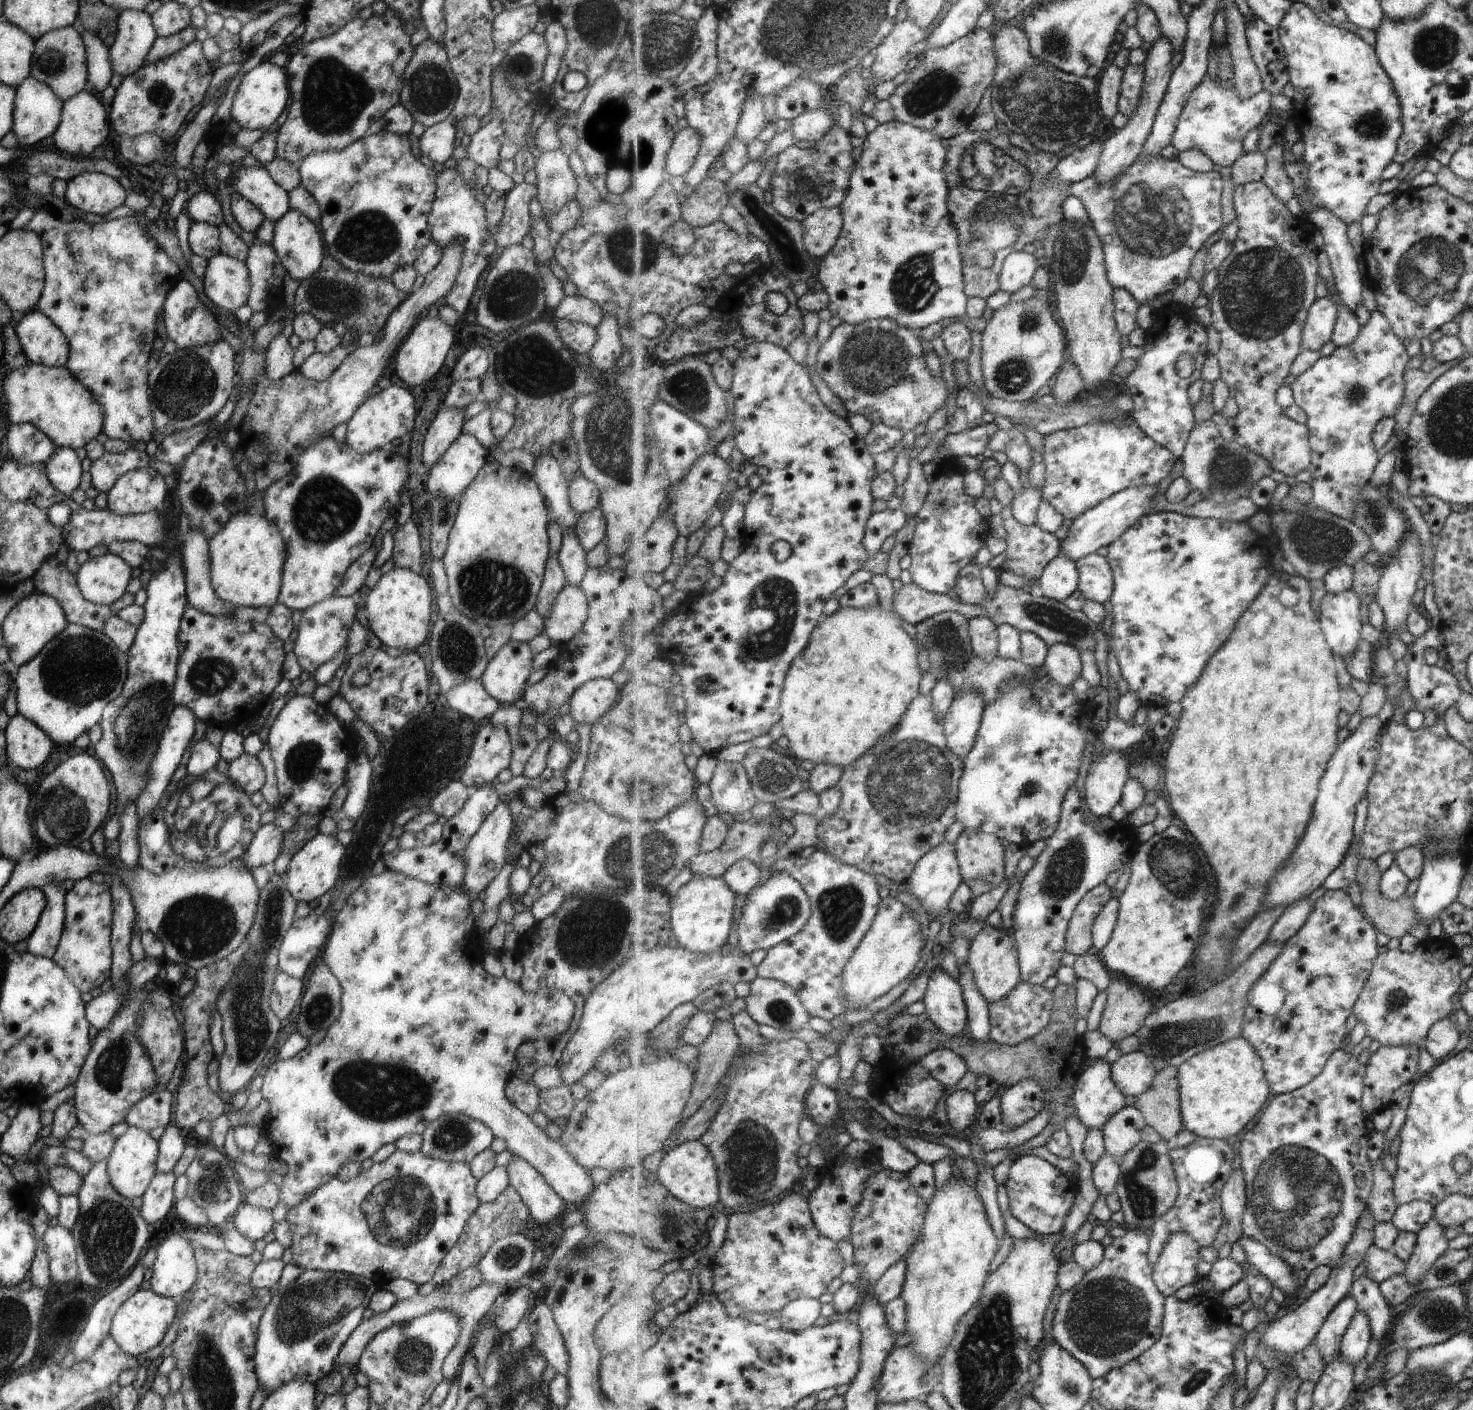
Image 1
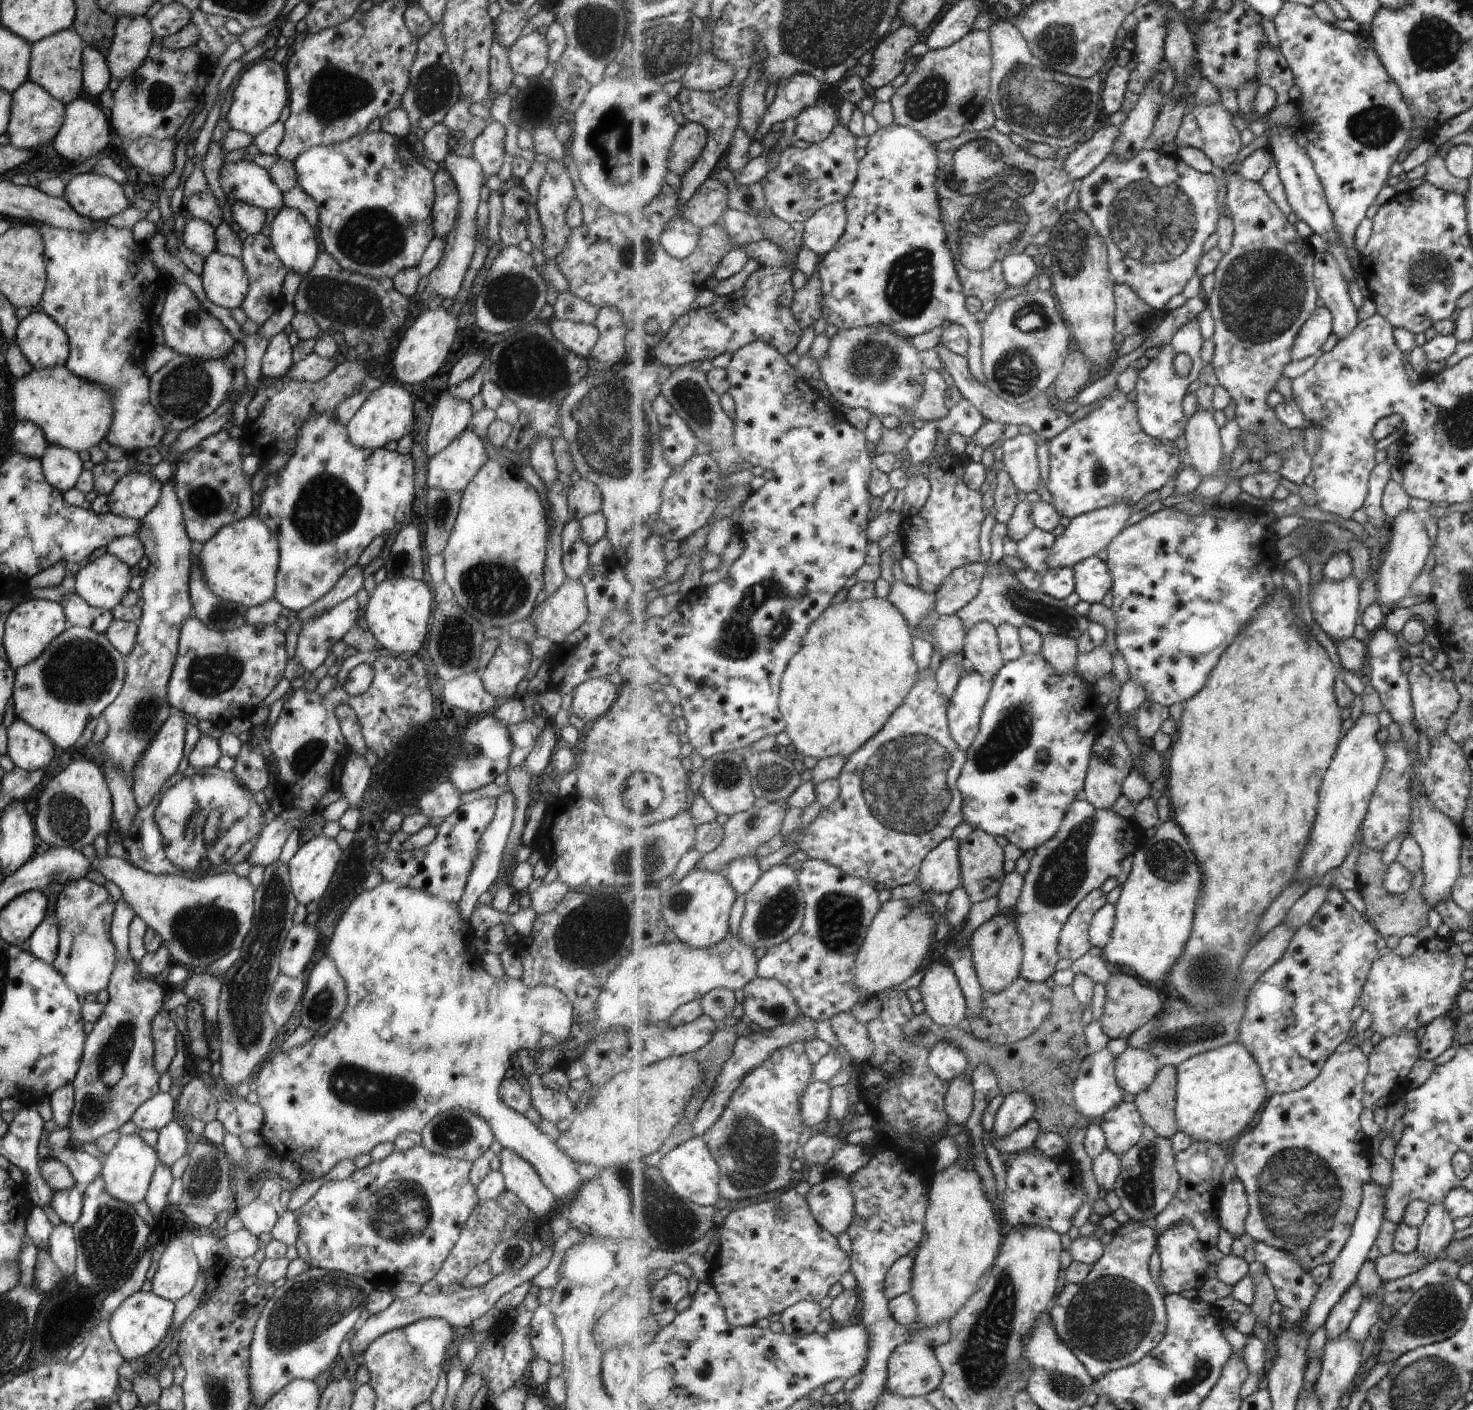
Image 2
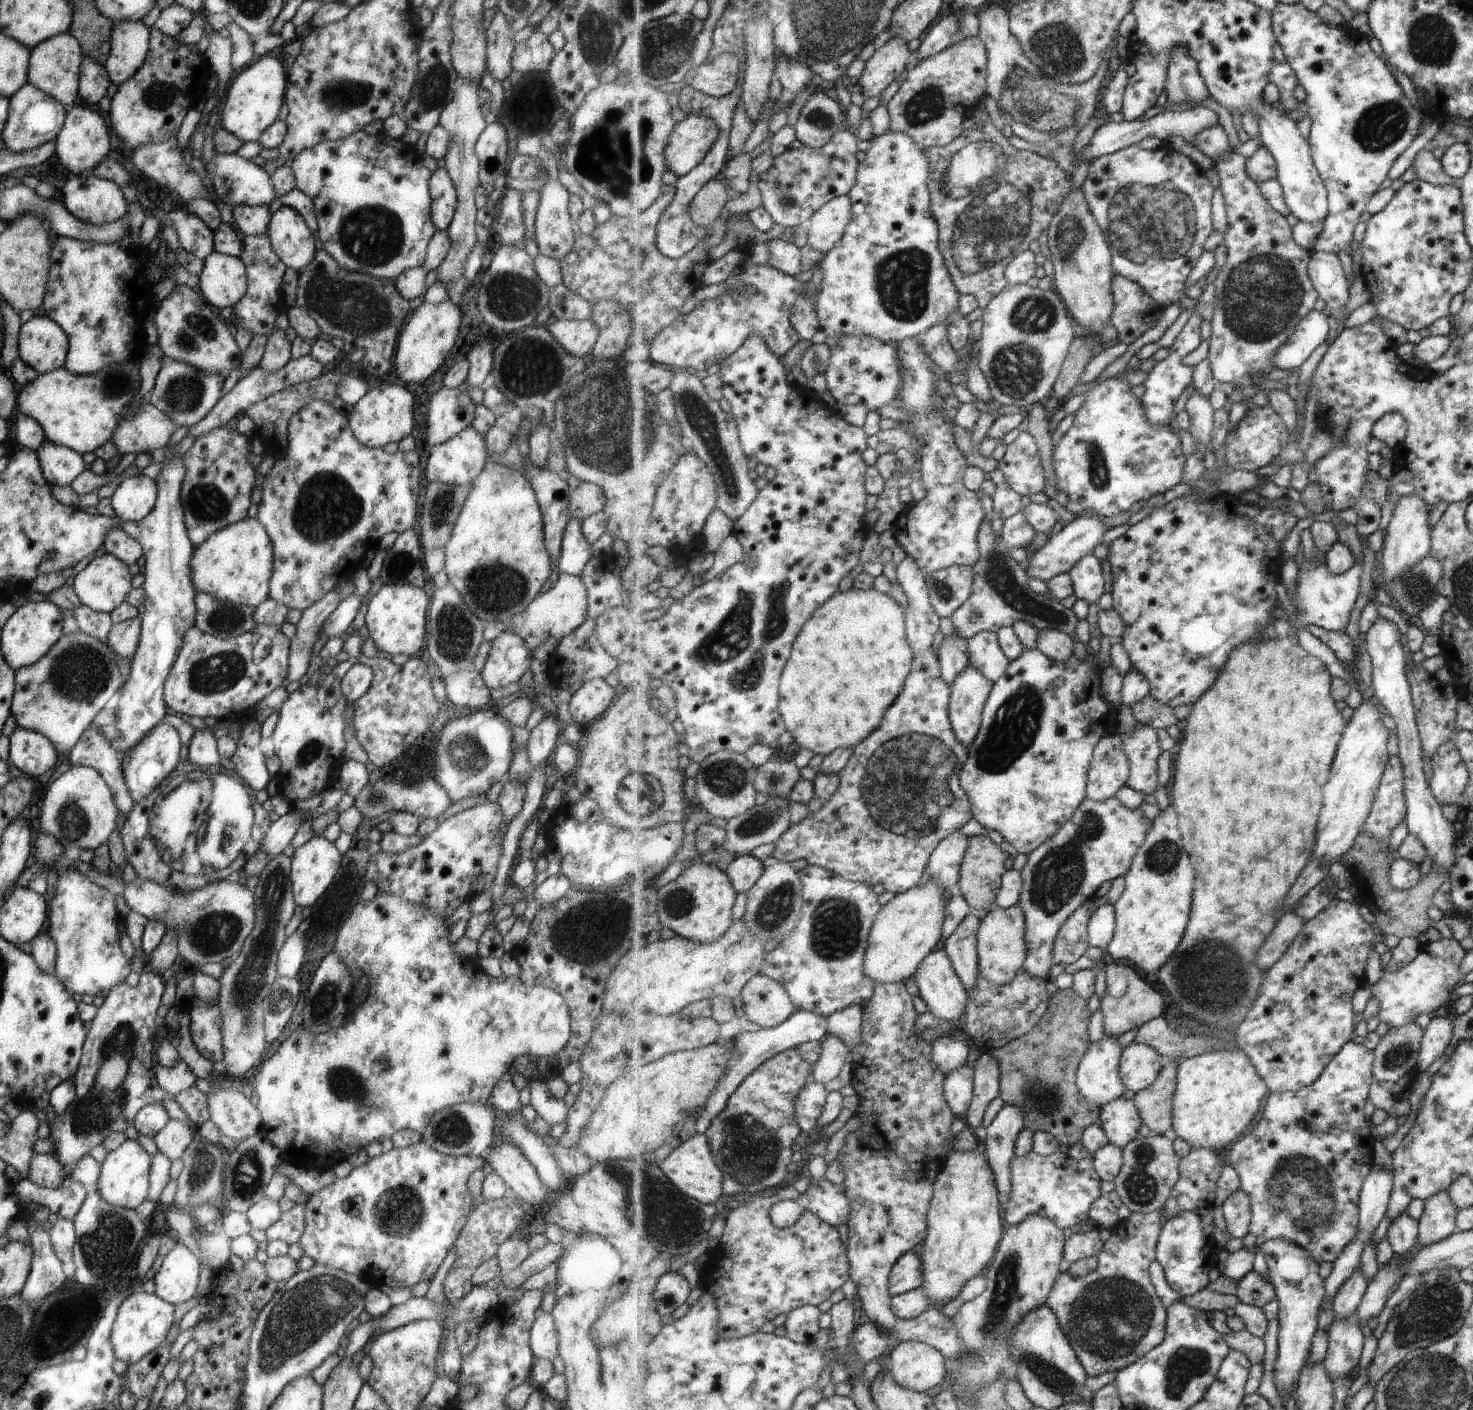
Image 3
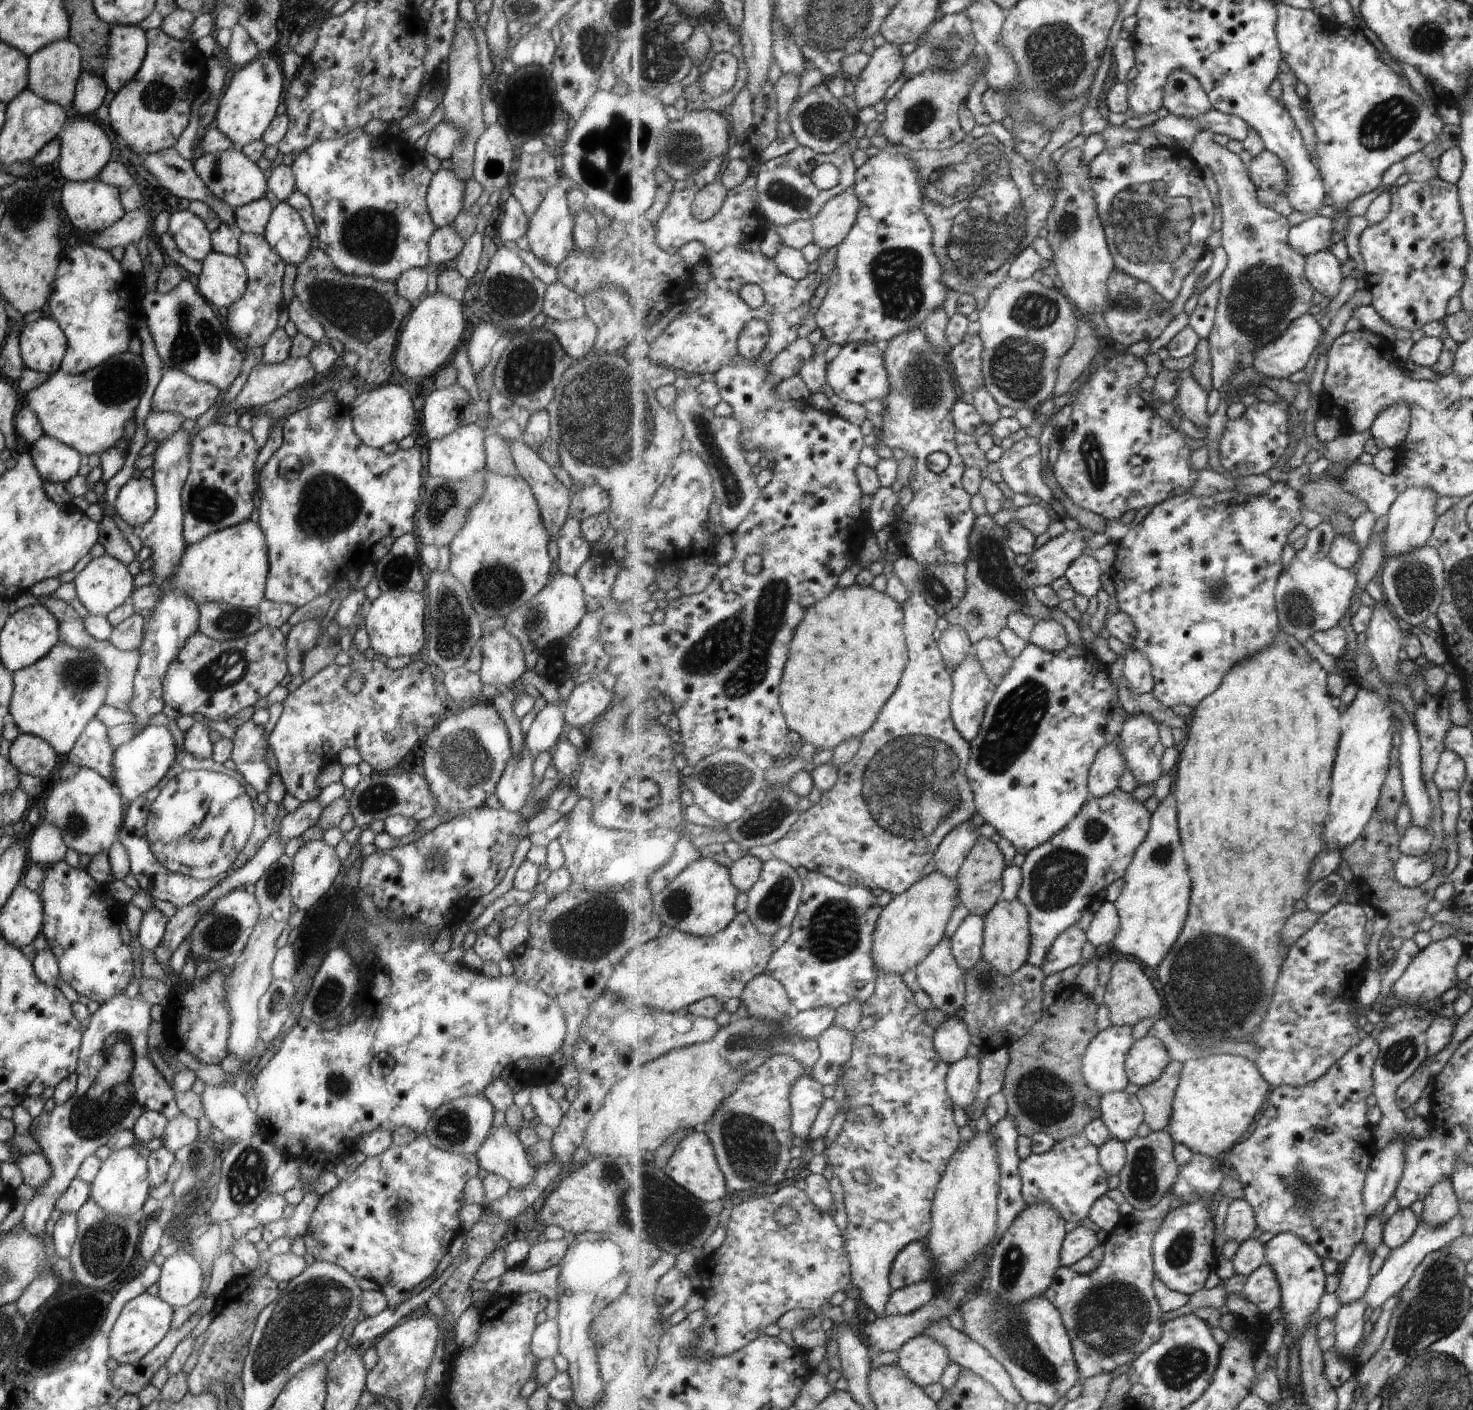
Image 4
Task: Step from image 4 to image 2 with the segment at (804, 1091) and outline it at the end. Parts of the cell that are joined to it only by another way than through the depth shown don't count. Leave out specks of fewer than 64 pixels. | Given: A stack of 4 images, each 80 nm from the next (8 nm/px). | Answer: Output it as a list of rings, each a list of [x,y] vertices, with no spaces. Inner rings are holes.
[[[813,1081],[801,1096],[801,1122],[812,1128],[827,1119],[831,1106],[831,1086],[821,1081]]]

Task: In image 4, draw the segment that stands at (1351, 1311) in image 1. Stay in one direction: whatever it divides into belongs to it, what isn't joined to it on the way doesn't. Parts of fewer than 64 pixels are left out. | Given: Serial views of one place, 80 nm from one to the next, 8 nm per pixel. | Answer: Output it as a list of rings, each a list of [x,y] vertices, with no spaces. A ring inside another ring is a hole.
[[[1361,1242],[1343,1264],[1341,1281],[1335,1291],[1341,1305],[1358,1301],[1366,1295],[1373,1277],[1370,1273],[1372,1256],[1373,1253]]]

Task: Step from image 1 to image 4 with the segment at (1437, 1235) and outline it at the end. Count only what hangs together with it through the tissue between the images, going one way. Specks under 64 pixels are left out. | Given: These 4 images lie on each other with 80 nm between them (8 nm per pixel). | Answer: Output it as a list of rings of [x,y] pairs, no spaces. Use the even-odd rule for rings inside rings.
[[[1443,1177],[1430,1187],[1430,1192],[1423,1199],[1423,1214],[1421,1219],[1430,1225],[1440,1225],[1447,1222],[1457,1213],[1457,1197],[1450,1180]]]

